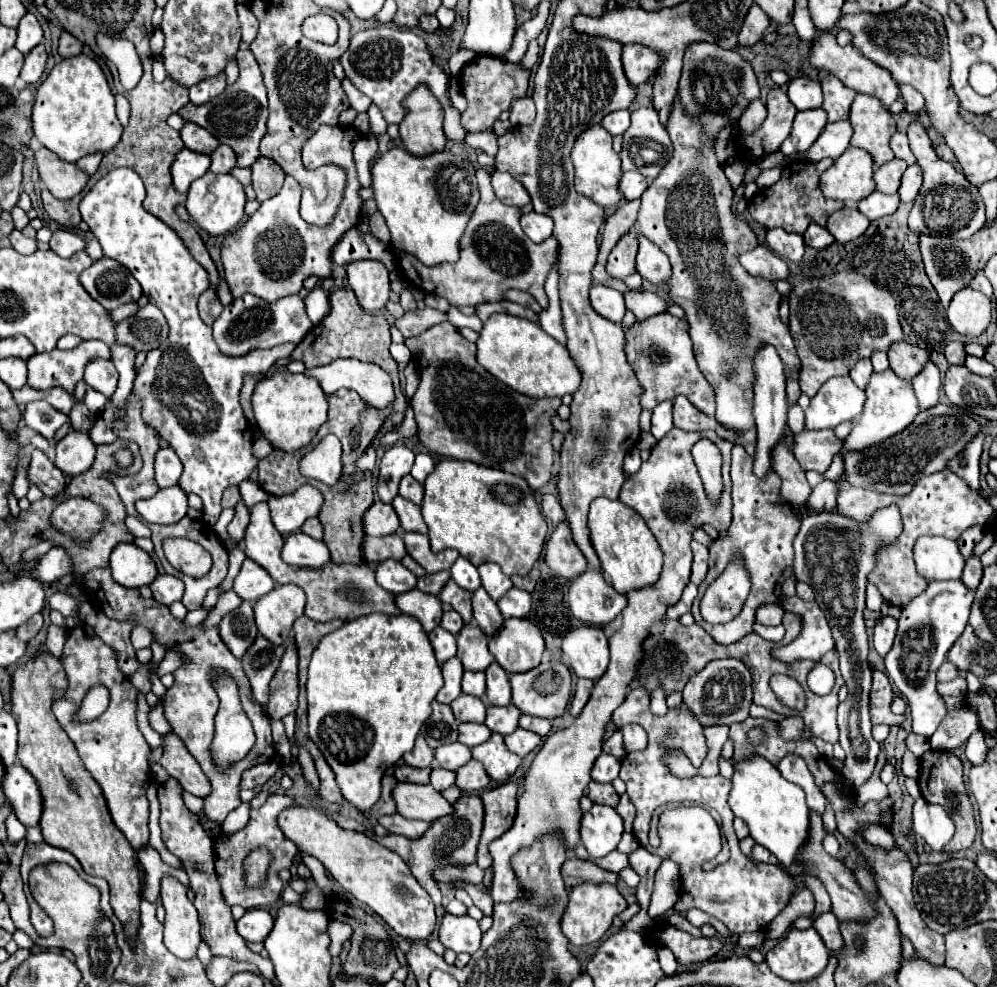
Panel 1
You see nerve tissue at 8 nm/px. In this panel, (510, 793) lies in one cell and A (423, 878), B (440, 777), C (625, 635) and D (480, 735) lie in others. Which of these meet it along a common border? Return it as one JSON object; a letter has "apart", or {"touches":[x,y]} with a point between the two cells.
{"A":{"touches":[482,827]},"B":"apart","C":{"touches":[506,830]},"D":"apart"}

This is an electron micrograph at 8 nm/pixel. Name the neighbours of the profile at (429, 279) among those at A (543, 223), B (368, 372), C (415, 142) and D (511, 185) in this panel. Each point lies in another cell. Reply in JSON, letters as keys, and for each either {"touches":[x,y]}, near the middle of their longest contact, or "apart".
{"A":{"touches":[527,234]},"B":"apart","C":"apart","D":{"touches":[499,197]}}

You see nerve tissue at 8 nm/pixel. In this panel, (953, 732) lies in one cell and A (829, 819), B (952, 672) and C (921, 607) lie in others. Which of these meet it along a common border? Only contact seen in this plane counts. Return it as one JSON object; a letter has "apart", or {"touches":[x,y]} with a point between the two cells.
{"A":"apart","B":"apart","C":{"touches":[939,725]}}

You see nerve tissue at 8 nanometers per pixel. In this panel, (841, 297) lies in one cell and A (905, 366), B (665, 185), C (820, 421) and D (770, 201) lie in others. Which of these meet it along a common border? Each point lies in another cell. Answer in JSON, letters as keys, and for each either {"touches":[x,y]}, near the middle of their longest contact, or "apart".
{"A":{"touches":[893,343]},"B":{"touches":[795,350]},"C":{"touches":[827,380]},"D":"apart"}

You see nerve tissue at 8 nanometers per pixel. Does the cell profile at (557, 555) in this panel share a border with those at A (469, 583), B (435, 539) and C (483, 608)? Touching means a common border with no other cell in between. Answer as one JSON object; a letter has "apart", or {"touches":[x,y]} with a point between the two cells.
{"A":"apart","B":{"touches":[543,546]},"C":"apart"}

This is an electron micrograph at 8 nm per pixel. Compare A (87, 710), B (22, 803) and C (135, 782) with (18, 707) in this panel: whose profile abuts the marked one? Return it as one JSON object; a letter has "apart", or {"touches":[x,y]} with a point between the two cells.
{"A":"apart","B":{"touches":[38,785]},"C":{"touches":[82,762]}}

